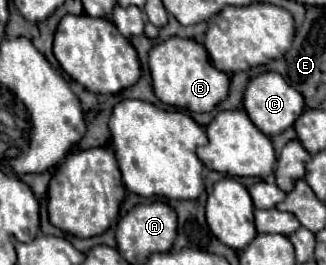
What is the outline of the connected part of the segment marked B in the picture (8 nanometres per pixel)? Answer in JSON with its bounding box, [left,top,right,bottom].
[150,37,230,113]

